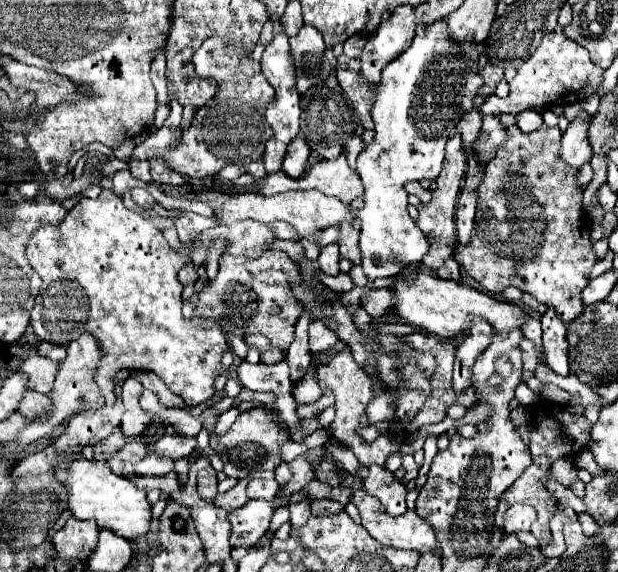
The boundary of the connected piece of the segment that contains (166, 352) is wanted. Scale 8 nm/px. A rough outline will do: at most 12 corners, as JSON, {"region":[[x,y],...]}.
{"region":[[111,189],[43,225],[33,333],[155,373],[189,407],[229,345],[181,313],[195,247],[259,257],[269,225],[237,221],[173,249]]}

